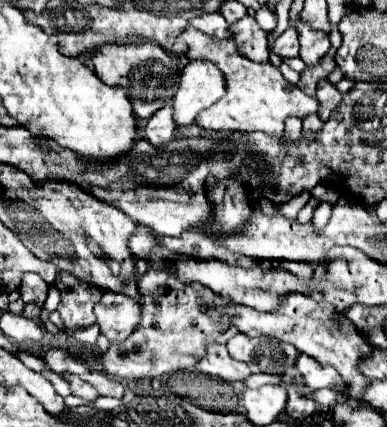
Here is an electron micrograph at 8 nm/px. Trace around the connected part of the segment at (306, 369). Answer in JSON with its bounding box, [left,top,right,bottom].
[296,354,340,390]

